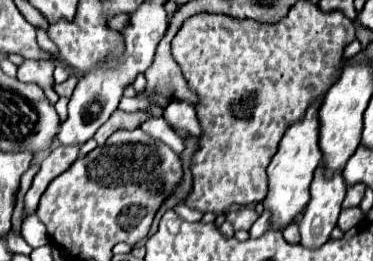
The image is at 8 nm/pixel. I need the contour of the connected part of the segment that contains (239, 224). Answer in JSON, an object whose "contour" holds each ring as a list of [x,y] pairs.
{"contour":[[[250,206],[226,214],[226,220],[234,226],[234,230],[248,230],[248,226],[252,226],[252,222],[254,222],[256,218],[258,218],[258,214],[256,214],[254,208],[250,208]]]}

